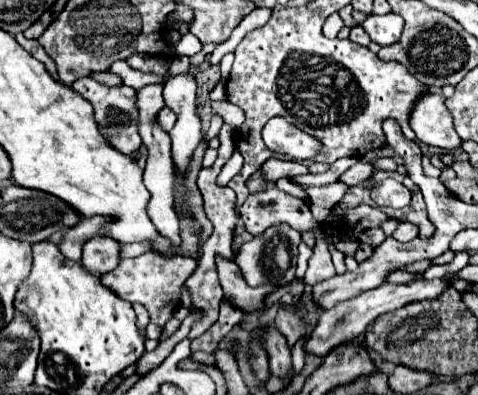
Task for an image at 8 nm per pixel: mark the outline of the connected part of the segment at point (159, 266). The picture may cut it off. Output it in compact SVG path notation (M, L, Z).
M144 253L140 257L120 259L114 271L102 275L102 283L112 291L116 291L122 299L144 305L146 311L152 315L150 323L164 327L164 323L172 317L172 311L180 305L180 289L194 269L196 269L196 261L192 257Z

